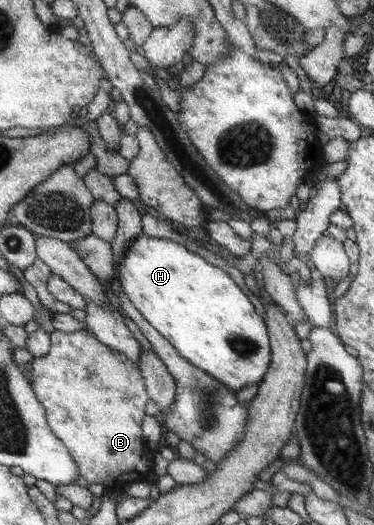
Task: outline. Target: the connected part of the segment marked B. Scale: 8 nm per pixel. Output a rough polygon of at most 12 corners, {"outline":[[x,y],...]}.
{"outline":[[50,333],[31,380],[79,475],[149,479],[139,365]]}

